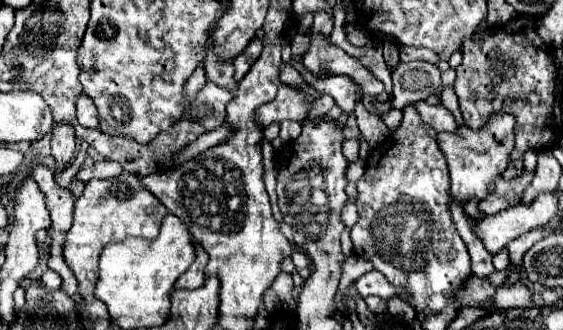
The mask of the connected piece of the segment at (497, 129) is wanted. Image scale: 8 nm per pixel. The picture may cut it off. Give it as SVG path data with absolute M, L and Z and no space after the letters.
M496 114L496 118L488 120L482 130L460 126L456 134L438 132L438 148L442 150L448 162L452 194L462 204L466 204L468 198L486 198L490 194L488 186L508 166L508 158L514 148L514 118L512 114Z

